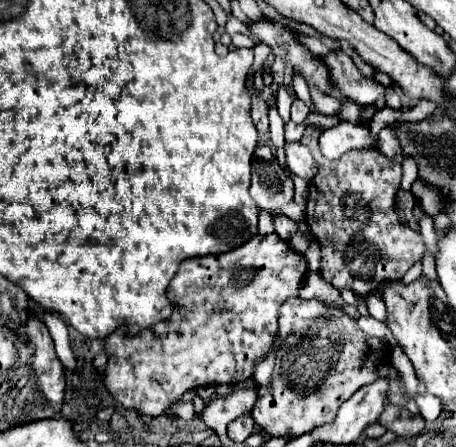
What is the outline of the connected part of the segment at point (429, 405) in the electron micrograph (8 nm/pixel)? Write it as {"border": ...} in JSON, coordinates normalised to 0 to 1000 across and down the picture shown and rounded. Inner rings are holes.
{"border":[[[912,881],[908,899],[917,904],[921,926],[930,931],[934,944],[956,944],[965,931],[965,890],[947,886],[947,881]]]}

